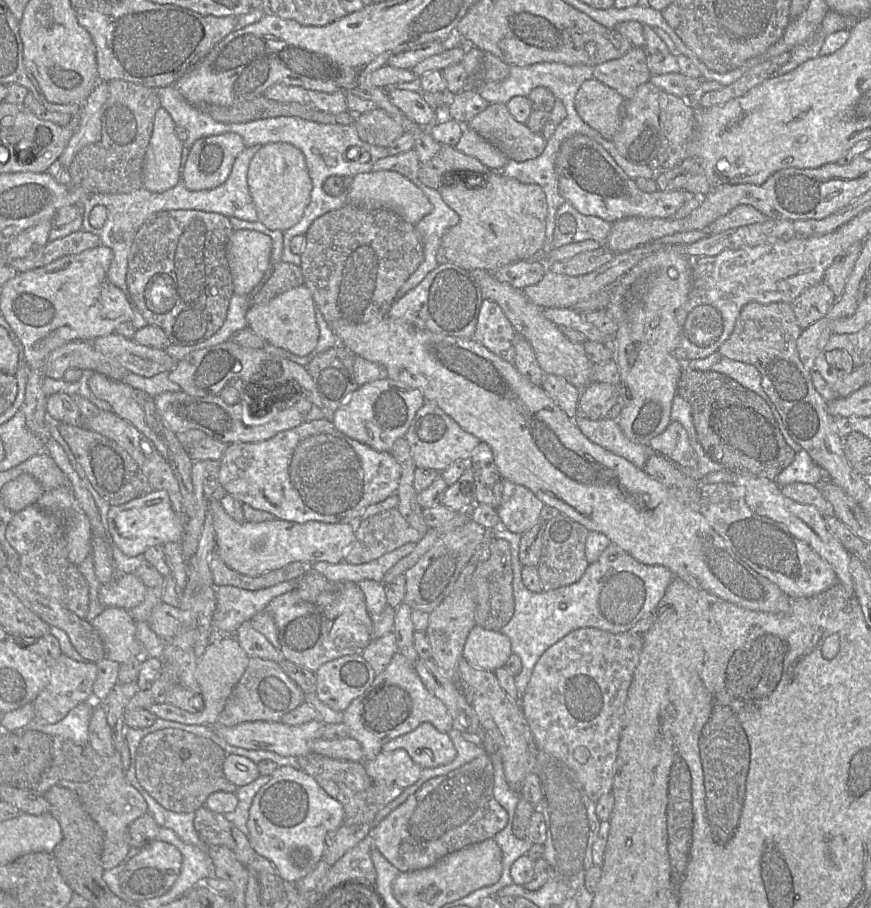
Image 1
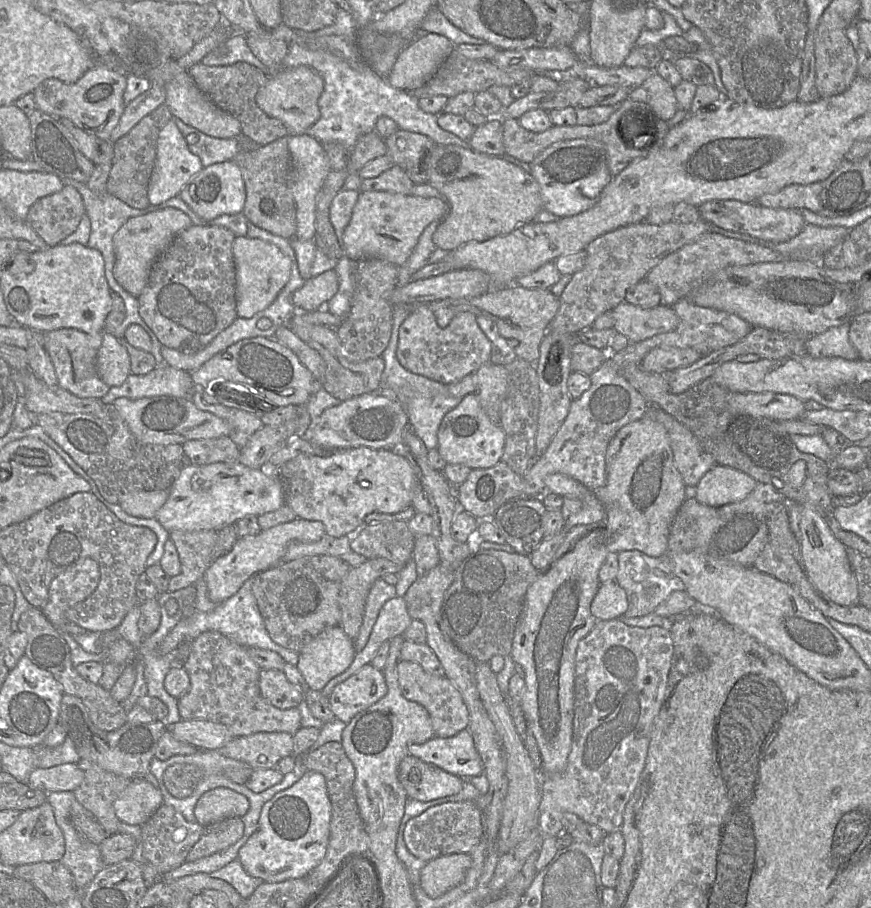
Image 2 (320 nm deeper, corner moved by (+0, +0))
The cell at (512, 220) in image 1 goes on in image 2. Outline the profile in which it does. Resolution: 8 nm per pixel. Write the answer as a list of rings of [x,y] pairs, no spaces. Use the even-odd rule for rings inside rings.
[[[436,145],[429,163],[428,183],[450,203],[450,213],[433,234],[434,244],[451,252],[470,241],[485,241],[512,232],[517,226],[532,222],[543,209],[540,187],[531,173],[498,156],[480,153],[471,147]]]

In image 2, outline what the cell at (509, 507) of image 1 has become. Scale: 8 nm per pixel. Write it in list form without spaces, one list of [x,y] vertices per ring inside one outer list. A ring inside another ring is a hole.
[[[499,461],[486,469],[473,469],[466,480],[456,488],[456,499],[460,510],[466,511],[478,520],[492,518],[495,511],[511,499],[525,497],[523,476],[515,473],[506,463]]]

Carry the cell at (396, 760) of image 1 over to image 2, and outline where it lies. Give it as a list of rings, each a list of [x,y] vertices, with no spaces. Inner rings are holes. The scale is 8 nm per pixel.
[[[438,766],[424,769],[418,784],[405,779],[404,787],[409,798],[428,802],[437,798],[451,796],[462,790],[464,779],[451,774]]]

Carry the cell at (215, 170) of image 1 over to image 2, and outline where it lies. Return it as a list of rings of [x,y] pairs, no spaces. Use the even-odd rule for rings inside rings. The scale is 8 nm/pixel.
[[[232,161],[203,167],[181,190],[180,198],[202,219],[211,221],[224,214],[243,212],[246,191],[239,167]]]

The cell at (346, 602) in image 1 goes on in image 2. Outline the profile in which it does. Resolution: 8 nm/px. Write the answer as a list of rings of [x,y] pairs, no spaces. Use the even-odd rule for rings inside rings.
[[[385,558],[369,559],[359,566],[351,567],[342,579],[339,592],[342,615],[339,626],[353,641],[359,634],[368,593],[374,582],[387,573],[398,575],[403,567]]]

